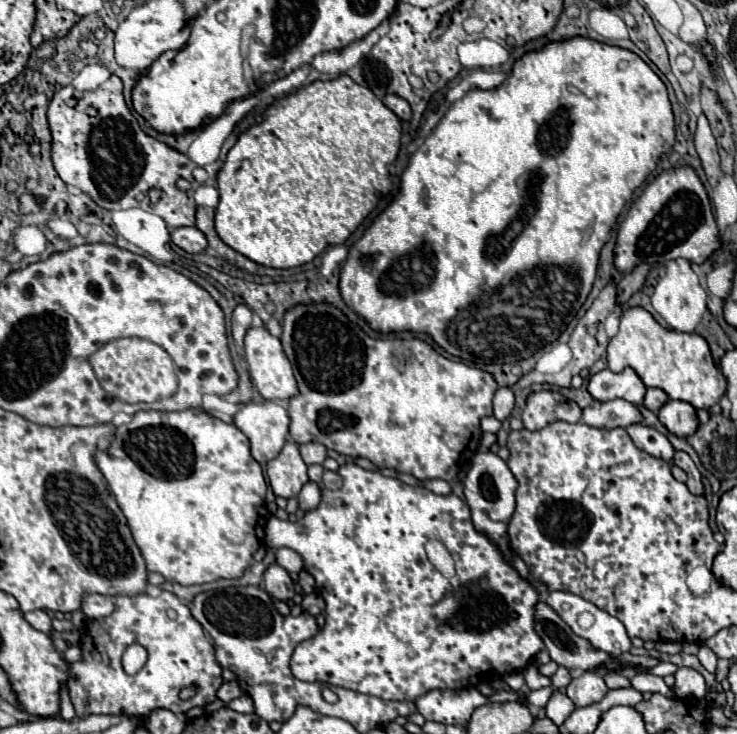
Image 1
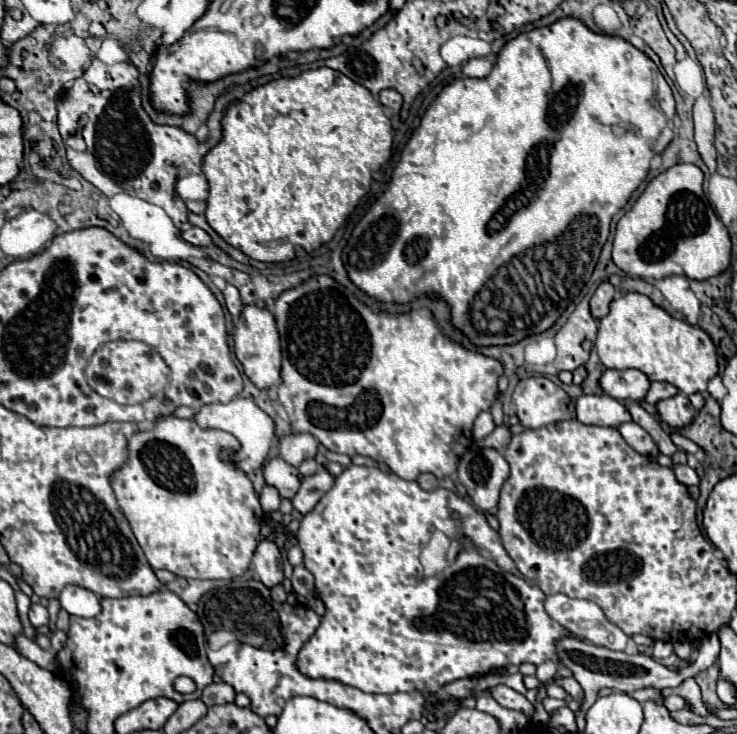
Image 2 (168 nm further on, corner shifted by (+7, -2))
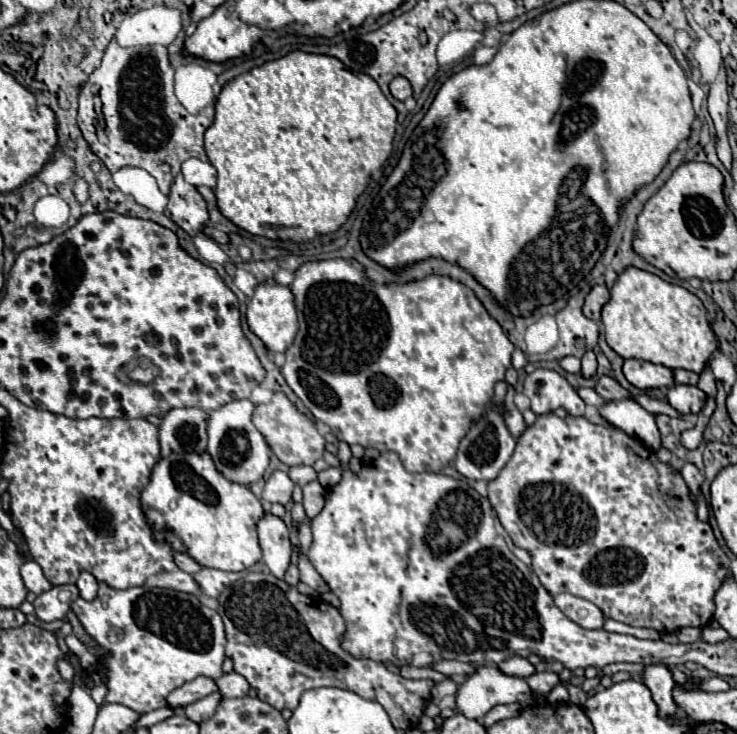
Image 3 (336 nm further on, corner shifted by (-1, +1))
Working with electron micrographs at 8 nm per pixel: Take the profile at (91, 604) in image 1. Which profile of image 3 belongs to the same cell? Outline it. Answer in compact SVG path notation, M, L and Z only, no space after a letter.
M83 572L83 574L79 576L79 580L75 582L75 586L79 588L79 596L81 596L83 600L87 600L87 602L93 602L93 600L95 600L95 594L97 594L97 590L99 590L99 582L97 582L89 572Z

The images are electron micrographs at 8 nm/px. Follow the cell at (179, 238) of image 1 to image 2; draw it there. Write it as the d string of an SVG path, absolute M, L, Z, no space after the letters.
M191 227L189 231L183 231L183 239L187 243L191 243L191 245L197 245L197 247L211 245L211 237L203 229L199 229L199 227Z

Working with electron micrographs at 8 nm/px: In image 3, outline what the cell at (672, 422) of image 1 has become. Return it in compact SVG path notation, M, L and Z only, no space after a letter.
M671 386L667 392L667 402L679 412L679 414L699 414L705 406L707 396L697 386Z

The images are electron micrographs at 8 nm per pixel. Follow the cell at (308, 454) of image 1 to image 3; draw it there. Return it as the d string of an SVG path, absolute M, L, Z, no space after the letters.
M275 392L273 400L269 404L261 404L255 408L253 424L265 436L265 440L267 440L269 448L275 452L275 456L287 466L299 466L299 464L311 466L325 452L325 438L317 432L313 420L309 420L307 416L297 412L295 406L281 392Z

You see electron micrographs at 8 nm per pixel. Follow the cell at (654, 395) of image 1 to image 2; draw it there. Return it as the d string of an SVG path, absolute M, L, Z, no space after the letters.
M653 381L653 383L651 383L651 389L649 389L649 393L647 393L647 403L655 405L657 401L667 399L667 397L673 397L673 395L677 395L677 393L679 393L679 389L677 389L675 385L665 383L665 381Z

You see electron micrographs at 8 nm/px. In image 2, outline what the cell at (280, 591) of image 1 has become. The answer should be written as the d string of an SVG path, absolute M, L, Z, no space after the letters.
M261 539L257 543L255 553L253 553L253 565L255 565L259 579L267 587L281 583L283 577L285 577L283 575L283 555L281 555L281 549L277 547L275 541Z

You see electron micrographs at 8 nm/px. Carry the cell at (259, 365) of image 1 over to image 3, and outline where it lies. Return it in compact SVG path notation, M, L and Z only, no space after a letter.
M259 284L247 306L247 324L249 330L261 338L271 358L277 352L285 352L297 334L297 314L295 314L291 290L279 284Z

